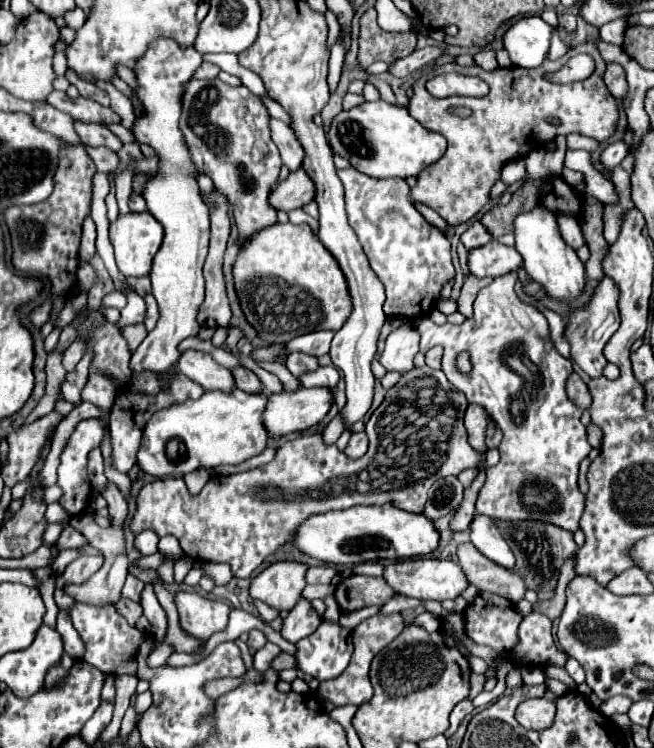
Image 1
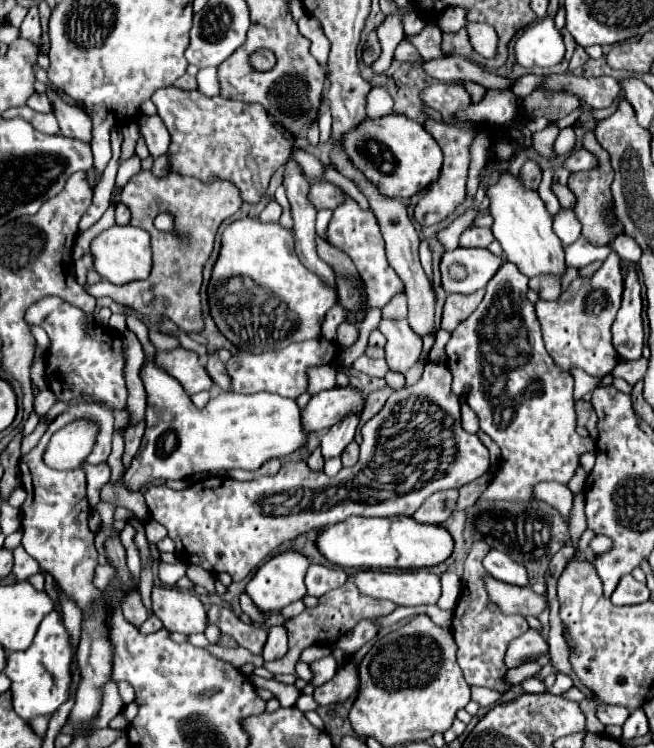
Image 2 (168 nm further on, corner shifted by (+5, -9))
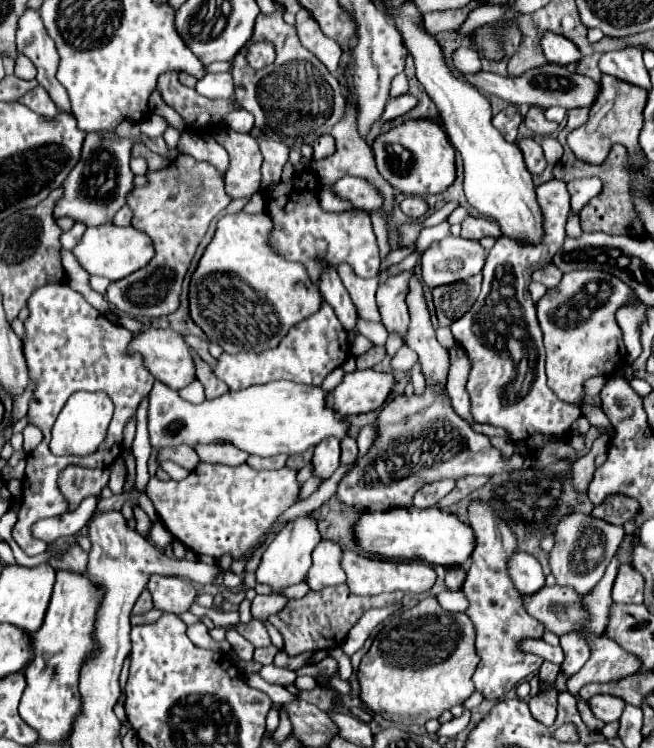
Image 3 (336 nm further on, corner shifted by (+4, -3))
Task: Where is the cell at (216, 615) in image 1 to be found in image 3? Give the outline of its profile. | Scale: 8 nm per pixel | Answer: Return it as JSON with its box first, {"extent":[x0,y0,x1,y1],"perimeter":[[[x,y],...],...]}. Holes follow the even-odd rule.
{"extent":[148,575,196,613],"perimeter":[[[154,575],[148,581],[148,591],[152,593],[154,607],[164,613],[188,613],[196,601],[196,589],[192,581],[180,577]]]}

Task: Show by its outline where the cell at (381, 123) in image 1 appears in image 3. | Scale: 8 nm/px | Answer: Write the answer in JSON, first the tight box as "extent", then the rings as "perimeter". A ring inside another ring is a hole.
{"extent":[372,119,456,195],"perimeter":[[[408,119],[386,133],[380,133],[372,143],[378,173],[404,195],[436,195],[448,189],[456,179],[454,147],[444,129],[432,119]]]}

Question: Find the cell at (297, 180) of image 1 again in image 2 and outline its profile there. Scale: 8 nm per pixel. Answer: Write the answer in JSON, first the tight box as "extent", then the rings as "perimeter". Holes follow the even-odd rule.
{"extent":[309,183,345,209],"perimeter":[[[315,183],[311,185],[309,199],[317,209],[335,209],[345,201],[345,191],[335,183]]]}

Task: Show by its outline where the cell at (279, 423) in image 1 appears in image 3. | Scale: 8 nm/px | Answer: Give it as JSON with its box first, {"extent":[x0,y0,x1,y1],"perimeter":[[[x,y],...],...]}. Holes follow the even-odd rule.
{"extent":[326,369,394,417],"perimeter":[[[372,369],[346,373],[340,385],[326,395],[326,407],[342,417],[376,411],[384,405],[392,385],[394,377],[390,373]]]}

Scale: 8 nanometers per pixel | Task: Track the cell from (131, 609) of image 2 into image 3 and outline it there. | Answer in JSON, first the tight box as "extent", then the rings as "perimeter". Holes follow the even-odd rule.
{"extent":[132,591,152,615],"perimeter":[[[142,591],[142,595],[138,597],[134,609],[132,609],[132,615],[142,615],[142,613],[148,613],[152,609],[152,597],[148,591]]]}

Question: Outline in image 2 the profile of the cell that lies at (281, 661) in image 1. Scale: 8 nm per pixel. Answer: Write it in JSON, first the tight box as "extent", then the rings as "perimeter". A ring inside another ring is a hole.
{"extent":[265,581,395,673],"perimeter":[[[347,581],[343,587],[325,593],[319,599],[317,607],[305,609],[301,615],[285,621],[283,627],[287,627],[287,631],[289,631],[289,651],[279,661],[265,663],[265,669],[269,669],[271,673],[295,673],[295,663],[297,663],[297,659],[305,647],[309,647],[309,645],[333,647],[337,643],[337,639],[341,635],[345,635],[345,625],[347,625],[347,631],[351,631],[361,619],[373,619],[377,615],[389,615],[393,609],[395,609],[393,601],[379,601],[373,597],[365,597],[359,593],[359,589],[351,581]]]}

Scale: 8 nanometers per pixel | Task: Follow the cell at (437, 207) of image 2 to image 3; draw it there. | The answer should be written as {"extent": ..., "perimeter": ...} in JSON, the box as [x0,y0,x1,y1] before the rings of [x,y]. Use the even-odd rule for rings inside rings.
{"extent":[400,197,428,221],"perimeter":[[[406,197],[400,203],[400,209],[404,211],[404,215],[408,215],[412,221],[418,221],[420,217],[424,217],[428,213],[428,203],[422,197]]]}

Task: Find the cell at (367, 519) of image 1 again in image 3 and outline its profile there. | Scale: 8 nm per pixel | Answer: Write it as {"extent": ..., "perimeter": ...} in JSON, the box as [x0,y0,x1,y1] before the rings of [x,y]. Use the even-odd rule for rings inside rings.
{"extent":[354,509,474,567],"perimeter":[[[390,509],[366,511],[354,523],[354,541],[368,555],[392,561],[426,561],[432,565],[454,567],[464,563],[474,549],[474,533],[468,523],[440,509]]]}

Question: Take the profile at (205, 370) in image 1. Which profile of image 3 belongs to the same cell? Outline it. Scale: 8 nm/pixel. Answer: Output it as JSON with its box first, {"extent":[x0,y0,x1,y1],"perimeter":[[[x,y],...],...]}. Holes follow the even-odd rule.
{"extent":[130,329,196,391],"perimeter":[[[146,329],[142,333],[136,333],[134,341],[130,343],[130,351],[142,353],[144,365],[154,375],[154,379],[166,383],[168,387],[172,387],[176,391],[184,389],[186,385],[190,385],[196,379],[190,347],[184,341],[184,337],[174,329]]]}

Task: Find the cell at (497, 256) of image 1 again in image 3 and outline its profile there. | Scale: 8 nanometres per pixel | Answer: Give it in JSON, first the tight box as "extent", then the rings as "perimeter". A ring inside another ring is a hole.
{"extent":[422,237,486,287],"perimeter":[[[446,237],[432,243],[422,255],[422,281],[428,287],[450,285],[478,275],[486,263],[486,249],[478,241]]]}

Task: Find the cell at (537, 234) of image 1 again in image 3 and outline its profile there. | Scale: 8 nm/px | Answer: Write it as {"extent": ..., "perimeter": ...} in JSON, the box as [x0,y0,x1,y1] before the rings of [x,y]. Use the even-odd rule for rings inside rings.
{"extent":[388,3,544,245],"perimeter":[[[412,3],[402,7],[388,7],[388,13],[396,21],[396,29],[402,33],[404,45],[416,63],[416,77],[424,85],[430,99],[438,105],[440,119],[452,145],[460,151],[464,161],[464,193],[468,203],[484,217],[498,223],[504,237],[510,237],[518,245],[538,245],[544,237],[544,217],[536,201],[536,185],[530,171],[524,165],[522,151],[504,141],[498,129],[490,123],[490,103],[478,93],[476,87],[452,75],[444,63],[442,49],[436,39],[418,25],[422,15]]]}

